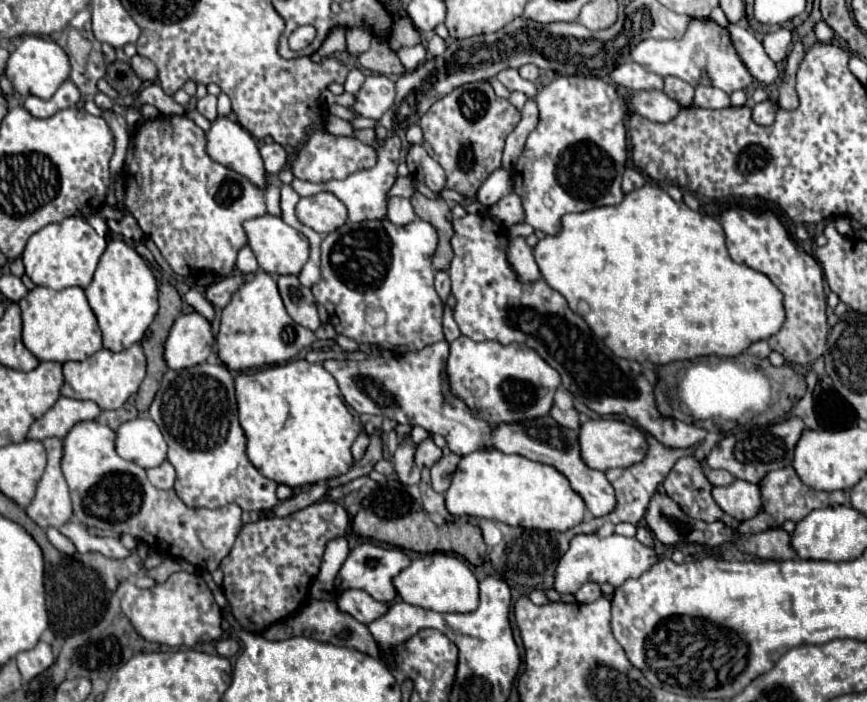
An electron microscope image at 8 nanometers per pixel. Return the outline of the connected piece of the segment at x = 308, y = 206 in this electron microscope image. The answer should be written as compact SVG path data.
M319 192L297 202L295 214L301 224L313 228L319 234L329 234L341 228L347 220L345 204L331 192Z

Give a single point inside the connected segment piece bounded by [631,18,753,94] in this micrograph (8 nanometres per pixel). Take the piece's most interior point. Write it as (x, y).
(705, 44)

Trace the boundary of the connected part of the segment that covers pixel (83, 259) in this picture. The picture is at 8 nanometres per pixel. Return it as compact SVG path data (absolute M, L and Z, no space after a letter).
M71 216L57 224L49 224L41 228L29 238L25 252L23 252L25 272L37 286L47 286L53 290L63 290L69 286L87 288L97 268L97 262L101 254L105 252L105 246L107 246L107 240L101 238L87 224L85 218Z

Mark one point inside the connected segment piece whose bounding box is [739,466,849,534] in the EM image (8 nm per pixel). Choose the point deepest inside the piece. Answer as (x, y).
(785, 497)

